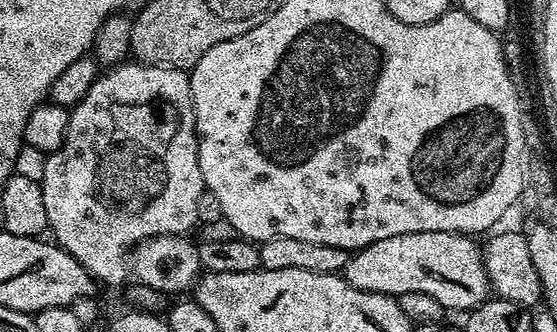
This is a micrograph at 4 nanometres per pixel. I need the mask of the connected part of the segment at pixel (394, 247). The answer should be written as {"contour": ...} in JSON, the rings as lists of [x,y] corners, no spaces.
{"contour":[[[418,232],[381,238],[369,246],[352,251],[341,273],[357,290],[398,297],[418,290],[433,294],[445,310],[479,307],[489,296],[489,281],[480,245],[461,232]]]}

